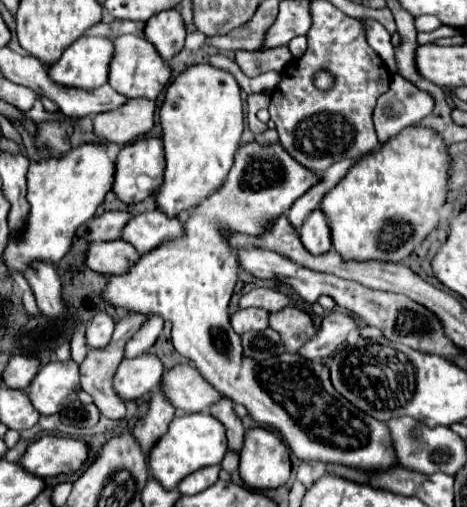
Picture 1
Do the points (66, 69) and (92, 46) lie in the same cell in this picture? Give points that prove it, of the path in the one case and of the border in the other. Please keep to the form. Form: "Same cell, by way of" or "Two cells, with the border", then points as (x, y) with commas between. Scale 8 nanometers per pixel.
Same cell, by way of (65, 59), (88, 60)

